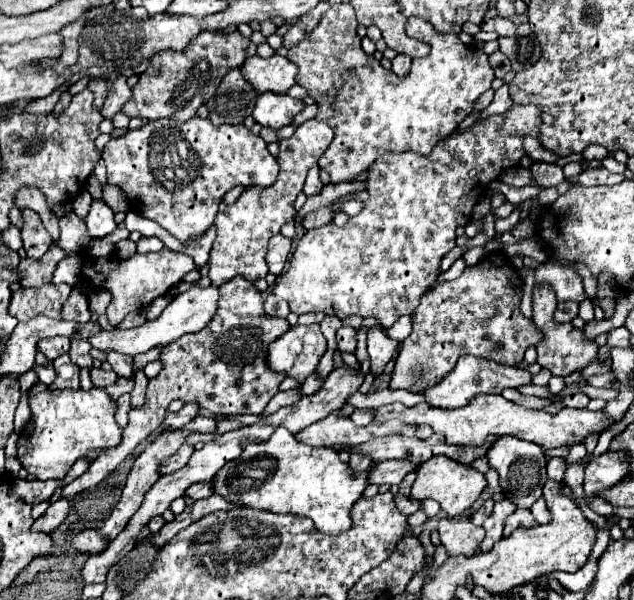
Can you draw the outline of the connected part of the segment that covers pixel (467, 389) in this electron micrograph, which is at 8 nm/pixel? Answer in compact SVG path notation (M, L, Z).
M462 356L454 370L442 378L436 386L428 388L422 392L422 396L426 398L428 404L438 406L438 408L458 408L464 406L472 396L478 394L500 394L504 388L520 388L526 384L532 384L532 374L524 368L508 368L502 364L496 364L492 360L486 358L474 358L474 356Z

